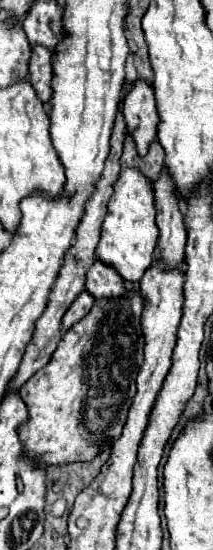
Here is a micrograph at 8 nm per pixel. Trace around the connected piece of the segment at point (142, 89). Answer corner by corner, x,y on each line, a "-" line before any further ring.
137,80
129,88
129,94
123,102
123,116
127,132
137,146
137,152
145,156
149,144
157,136
157,122
159,122
153,88
145,80

